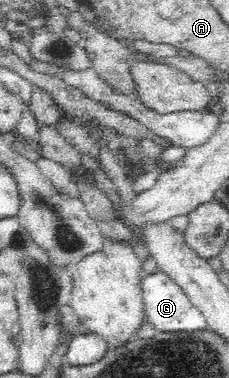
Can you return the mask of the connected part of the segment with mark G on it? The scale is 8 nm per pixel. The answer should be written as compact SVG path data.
M163 271L145 274L141 280L145 309L144 322L150 324L156 332L195 332L208 330L204 314L187 298L181 287Z

